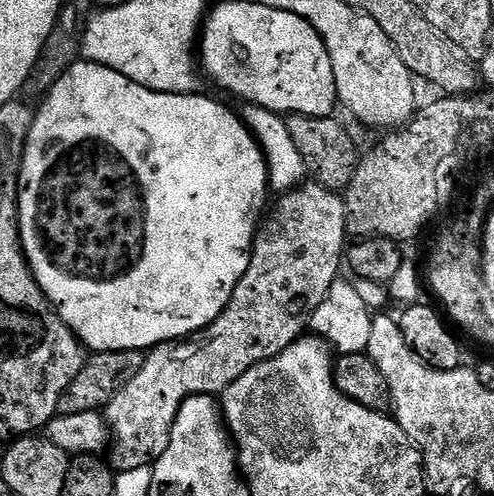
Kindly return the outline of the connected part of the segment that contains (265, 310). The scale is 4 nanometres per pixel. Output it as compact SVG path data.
M304 182L304 183L300 184L298 188L295 188L291 192L282 193L282 195L280 195L278 197L278 199L276 199L276 200L279 200L279 201L276 202L275 209L273 209L271 213L269 213L270 211L268 211L266 213L266 216L268 215L267 221L265 221L266 220L266 216L265 216L265 219L262 221L262 223L260 223L258 225L258 228L257 228L257 231L255 234L255 243L252 244L252 246L251 246L251 261L249 262L249 266L245 270L245 274L241 278L241 282L237 282L237 286L233 290L233 294L229 298L229 302L225 306L225 310L222 312L222 314L214 322L212 322L212 324L210 324L208 326L208 328L203 328L203 329L201 329L201 331L195 332L189 337L186 337L182 340L177 340L174 342L168 342L165 344L156 344L154 348L150 349L150 351L148 351L146 353L143 365L141 366L141 374L137 374L137 378L133 378L133 382L129 382L126 386L124 386L123 389L121 389L121 391L119 391L119 393L117 393L117 395L115 395L115 397L112 398L111 401L109 401L107 403L107 406L105 409L105 419L107 422L107 426L108 426L110 435L113 437L113 439L110 441L110 444L109 444L109 453L111 452L111 460L109 459L109 464L110 464L110 467L112 469L114 469L114 471L116 473L128 472L129 470L137 470L138 468L146 468L148 466L154 465L155 461L157 461L161 458L161 454L165 454L165 450L169 446L169 438L171 437L171 431L173 430L173 422L177 418L177 414L181 410L181 406L183 405L183 403L185 403L185 401L188 400L189 397L191 397L191 396L215 396L216 394L222 394L222 392L225 391L226 388L228 386L230 386L230 384L232 384L233 382L237 382L237 378L241 378L241 374L245 374L245 370L249 370L253 366L257 366L261 362L265 362L269 358L273 358L277 354L281 354L281 350L285 350L289 345L291 345L291 343L293 343L293 341L300 339L300 337L302 337L304 335L304 333L306 333L308 331L308 328L309 328L308 324L311 320L311 316L313 315L314 311L317 310L317 308L319 306L321 306L323 300L327 299L327 295L330 292L330 287L333 286L335 280L340 279L341 272L339 272L339 264L340 264L340 268L341 268L341 261L344 259L344 256L345 256L345 245L348 243L348 240L349 240L349 235L346 230L346 206L344 204L344 197L342 195L340 195L340 193L338 191L336 191L336 189L327 188L326 186L324 186L324 184L317 184L314 182Z

